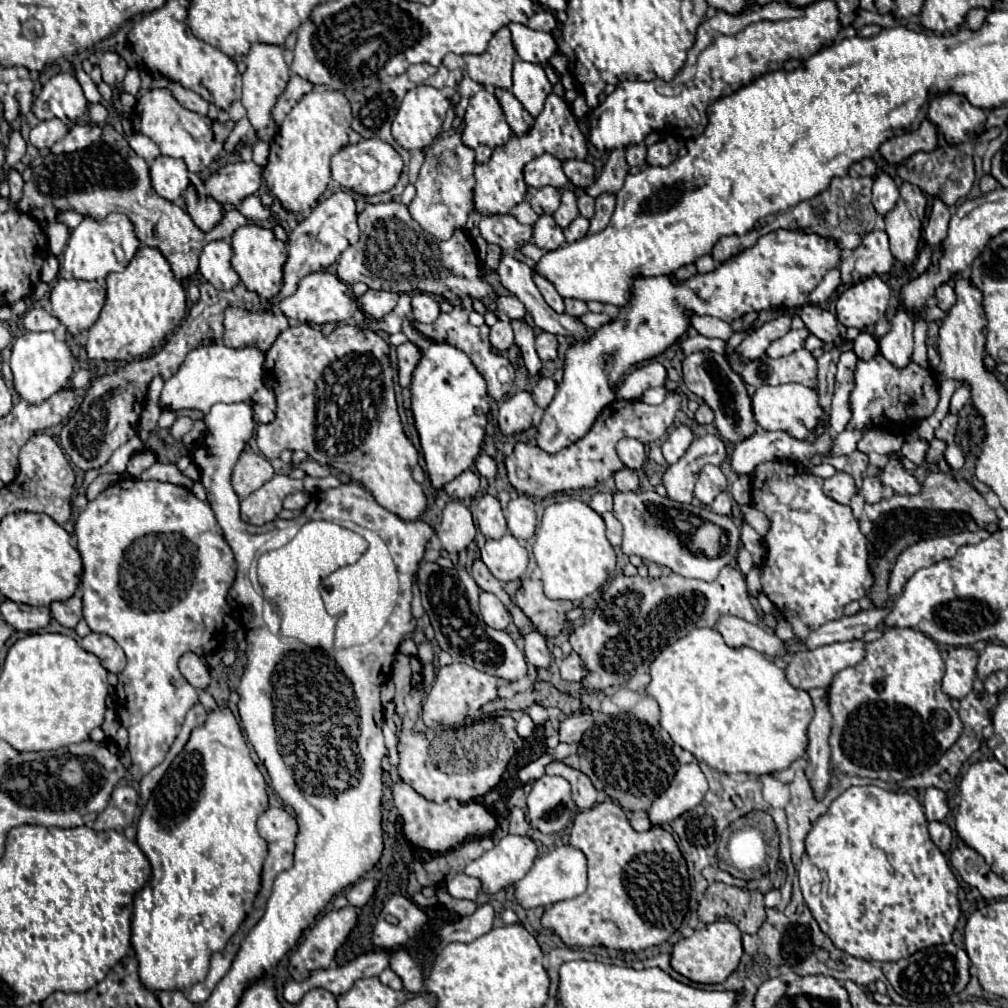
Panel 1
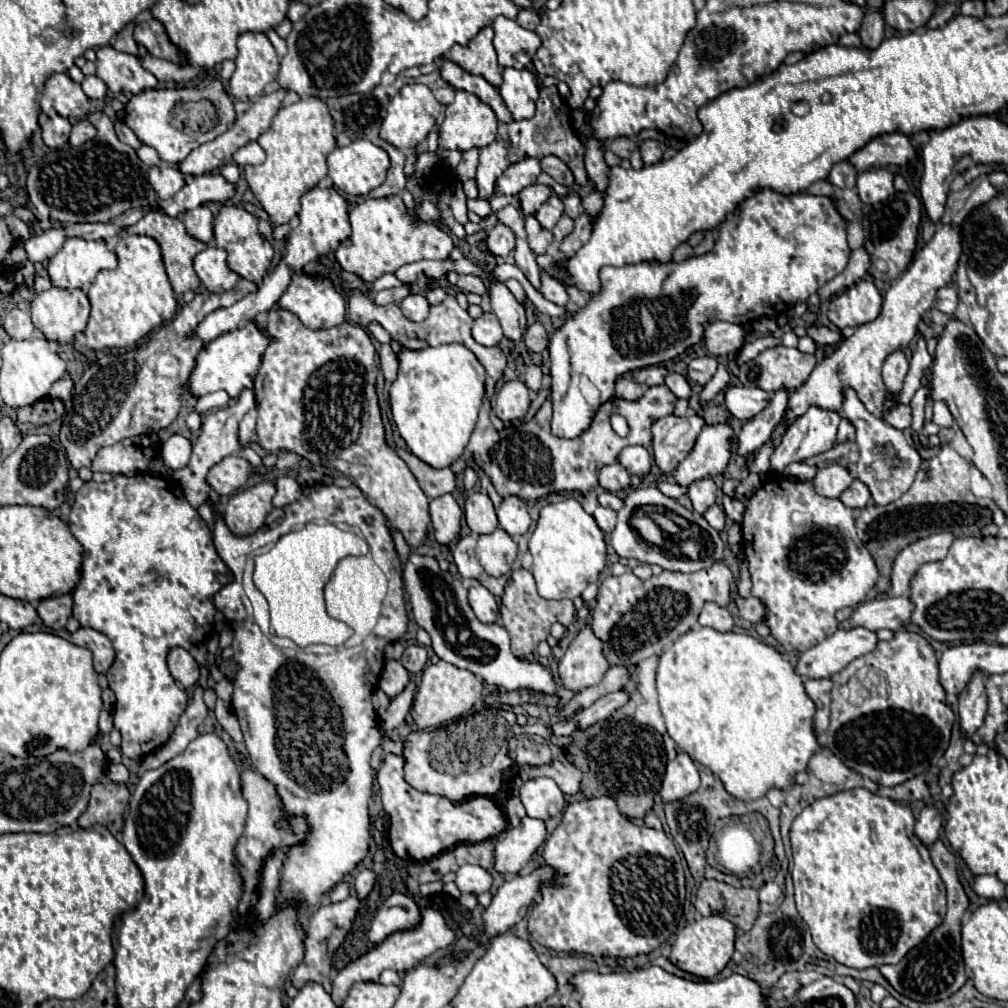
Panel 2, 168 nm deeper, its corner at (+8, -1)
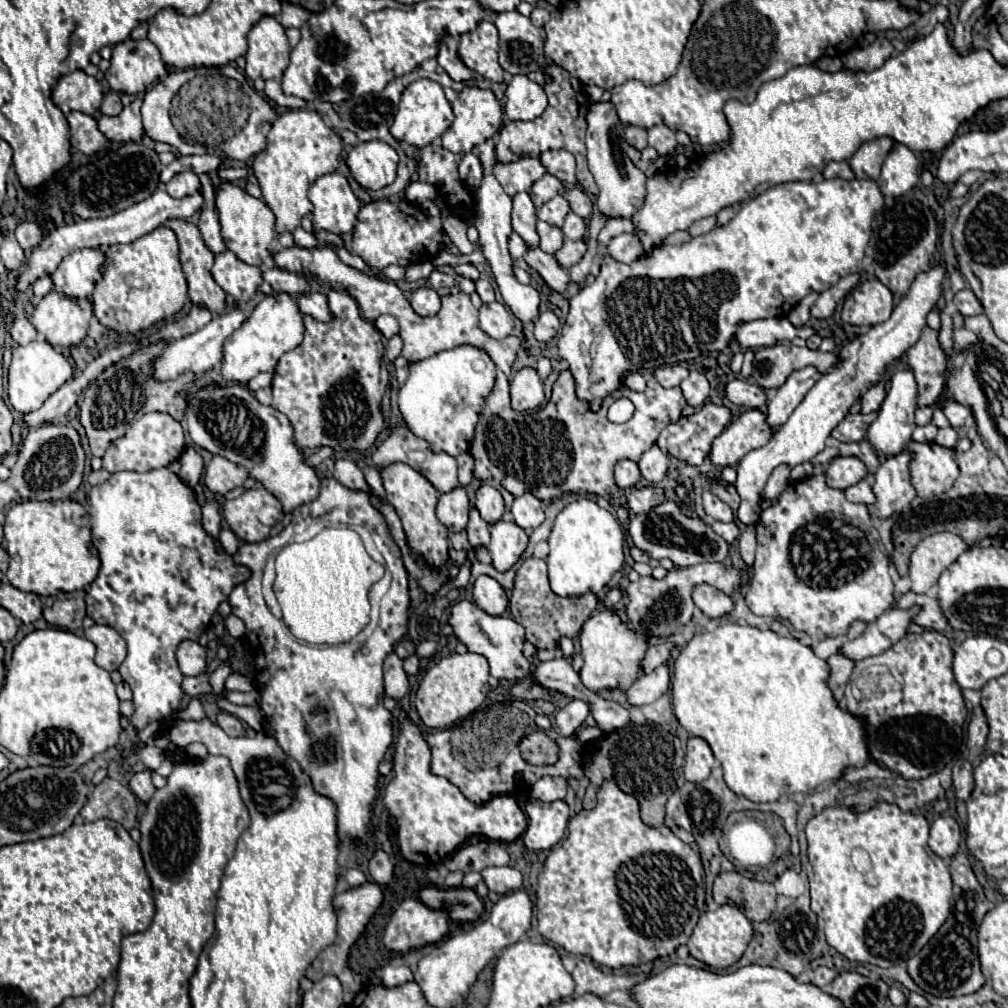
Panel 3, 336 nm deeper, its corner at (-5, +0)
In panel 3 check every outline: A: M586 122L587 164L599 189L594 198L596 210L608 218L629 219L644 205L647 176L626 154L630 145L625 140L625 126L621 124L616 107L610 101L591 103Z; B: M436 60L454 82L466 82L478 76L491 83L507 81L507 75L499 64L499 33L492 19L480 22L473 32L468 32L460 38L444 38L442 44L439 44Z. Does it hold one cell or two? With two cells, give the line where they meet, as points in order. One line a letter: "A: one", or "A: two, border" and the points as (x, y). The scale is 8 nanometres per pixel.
A: one
B: two, border (460, 38), (458, 40), (457, 53), (461, 61), (478, 75)

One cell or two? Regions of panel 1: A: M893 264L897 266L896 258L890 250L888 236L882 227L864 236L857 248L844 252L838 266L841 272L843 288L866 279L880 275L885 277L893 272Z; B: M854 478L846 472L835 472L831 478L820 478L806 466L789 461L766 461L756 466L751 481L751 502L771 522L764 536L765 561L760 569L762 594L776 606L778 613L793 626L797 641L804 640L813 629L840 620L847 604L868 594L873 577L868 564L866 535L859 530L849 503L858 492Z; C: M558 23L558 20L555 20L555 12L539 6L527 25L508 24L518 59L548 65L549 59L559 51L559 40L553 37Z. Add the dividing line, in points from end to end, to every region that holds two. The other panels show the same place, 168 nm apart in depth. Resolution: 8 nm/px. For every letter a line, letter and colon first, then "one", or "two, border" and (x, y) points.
A: one
B: two, border (824, 479), (821, 487), (822, 491), (838, 503), (848, 505)
C: two, border (525, 25), (532, 29), (552, 33)

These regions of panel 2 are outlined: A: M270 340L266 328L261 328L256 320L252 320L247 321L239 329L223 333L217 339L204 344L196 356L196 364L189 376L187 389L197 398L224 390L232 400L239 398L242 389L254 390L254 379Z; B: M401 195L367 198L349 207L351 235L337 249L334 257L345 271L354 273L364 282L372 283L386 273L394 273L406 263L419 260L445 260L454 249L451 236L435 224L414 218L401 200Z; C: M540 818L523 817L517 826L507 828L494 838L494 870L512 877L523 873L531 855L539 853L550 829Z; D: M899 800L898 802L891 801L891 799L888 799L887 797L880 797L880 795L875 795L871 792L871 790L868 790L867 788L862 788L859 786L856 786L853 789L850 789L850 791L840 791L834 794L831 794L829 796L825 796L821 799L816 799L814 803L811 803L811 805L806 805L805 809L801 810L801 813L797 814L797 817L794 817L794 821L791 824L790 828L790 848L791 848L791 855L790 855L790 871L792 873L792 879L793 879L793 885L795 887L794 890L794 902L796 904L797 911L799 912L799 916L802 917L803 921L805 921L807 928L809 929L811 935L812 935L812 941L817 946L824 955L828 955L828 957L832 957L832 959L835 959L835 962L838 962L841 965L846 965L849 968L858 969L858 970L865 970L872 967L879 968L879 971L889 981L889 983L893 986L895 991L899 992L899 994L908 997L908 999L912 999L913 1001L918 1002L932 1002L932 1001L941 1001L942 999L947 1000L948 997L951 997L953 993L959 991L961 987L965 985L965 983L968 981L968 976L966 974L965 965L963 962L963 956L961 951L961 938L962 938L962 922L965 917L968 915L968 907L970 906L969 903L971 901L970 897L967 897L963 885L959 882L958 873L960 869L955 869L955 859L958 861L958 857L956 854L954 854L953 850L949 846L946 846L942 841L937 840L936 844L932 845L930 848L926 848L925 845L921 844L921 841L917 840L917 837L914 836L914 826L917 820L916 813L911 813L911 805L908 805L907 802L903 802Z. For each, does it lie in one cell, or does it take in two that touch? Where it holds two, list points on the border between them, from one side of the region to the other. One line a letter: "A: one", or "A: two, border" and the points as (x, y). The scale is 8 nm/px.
A: one
B: one
C: one
D: two, border (929, 848), (931, 862), (945, 887), (944, 916), (924, 939), (899, 960), (877, 967)

